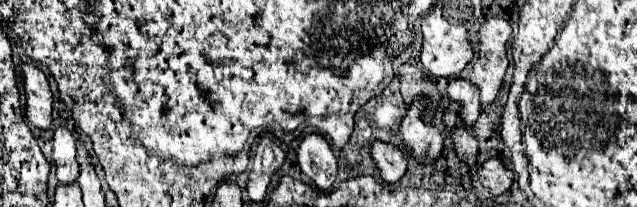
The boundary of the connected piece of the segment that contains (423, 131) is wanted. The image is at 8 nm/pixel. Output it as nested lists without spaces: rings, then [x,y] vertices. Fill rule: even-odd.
[[[417,97],[401,123],[401,137],[407,141],[407,149],[417,157],[419,163],[433,161],[443,149],[443,135],[433,123],[423,121],[427,97]]]

